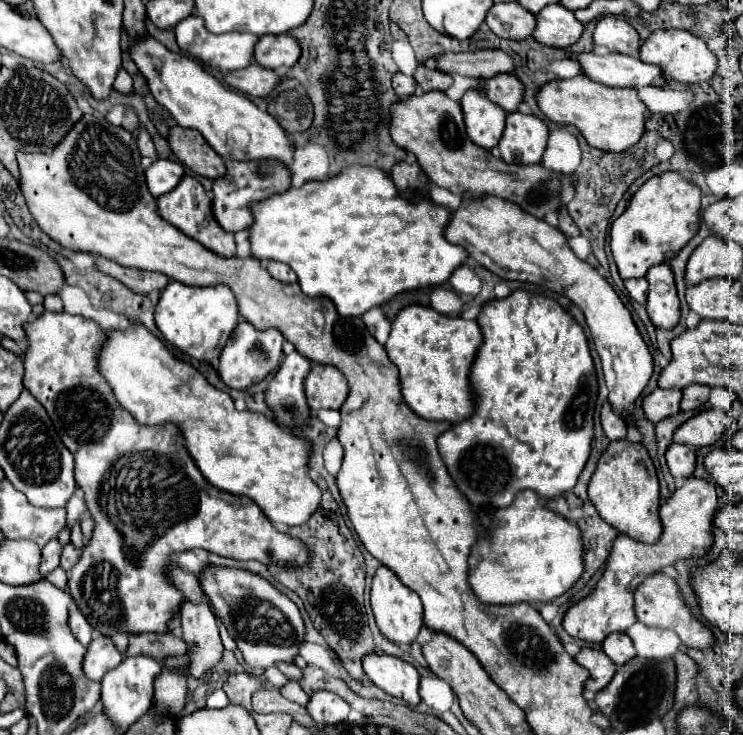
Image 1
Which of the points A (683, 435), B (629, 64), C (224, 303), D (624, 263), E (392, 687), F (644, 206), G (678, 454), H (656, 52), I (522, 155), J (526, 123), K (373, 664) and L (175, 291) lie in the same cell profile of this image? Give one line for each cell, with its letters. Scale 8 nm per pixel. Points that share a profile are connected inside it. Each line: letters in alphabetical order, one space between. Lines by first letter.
A
B
C L
D F
E K
G
H
I J

